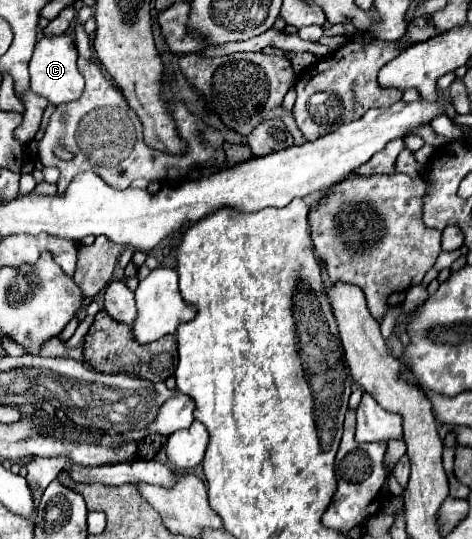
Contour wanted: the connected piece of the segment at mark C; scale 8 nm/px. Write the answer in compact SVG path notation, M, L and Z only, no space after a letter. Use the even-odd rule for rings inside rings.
M59 35L59 37L43 37L35 45L35 53L29 63L31 73L31 91L49 99L53 105L77 101L85 89L85 79L77 69L77 49L71 37Z

